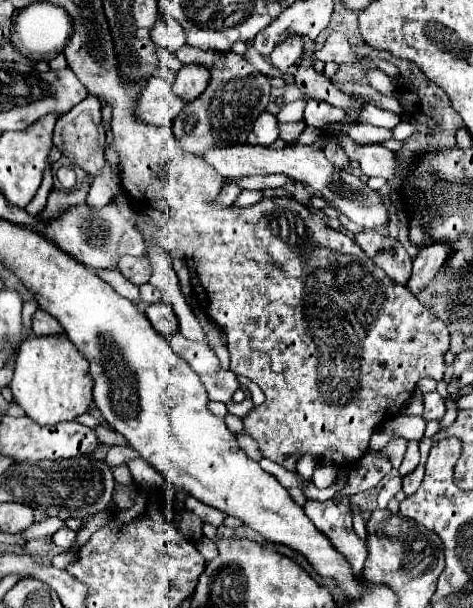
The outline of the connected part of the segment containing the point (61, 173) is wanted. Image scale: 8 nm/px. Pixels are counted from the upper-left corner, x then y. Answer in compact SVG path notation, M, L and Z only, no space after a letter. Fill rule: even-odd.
M61 167L57 171L57 178L67 190L72 189L76 184L76 174L71 167Z

